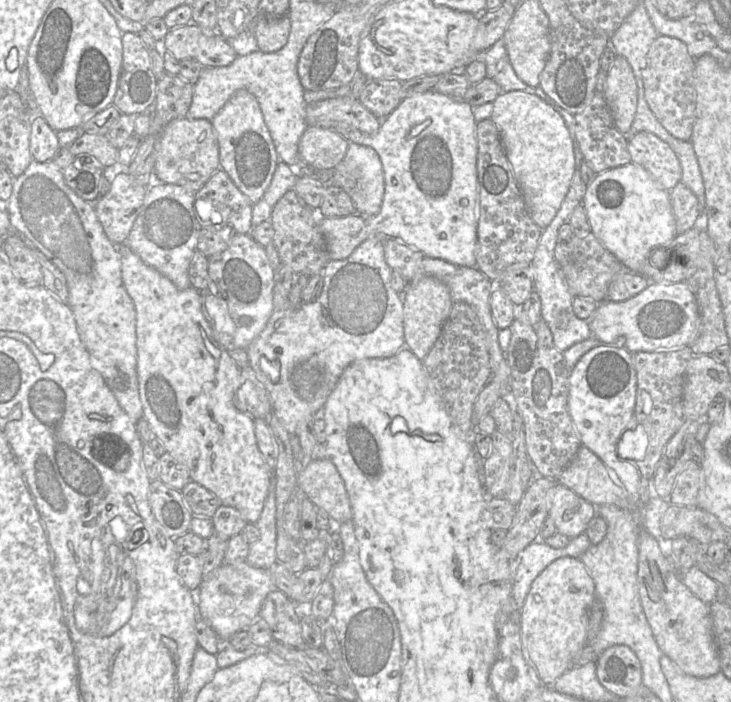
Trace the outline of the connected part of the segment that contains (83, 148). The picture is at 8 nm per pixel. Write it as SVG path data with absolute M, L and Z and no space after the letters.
M85 132L69 147L75 157L82 154L90 154L104 168L113 165L118 160L118 149L109 142L107 135L89 134Z

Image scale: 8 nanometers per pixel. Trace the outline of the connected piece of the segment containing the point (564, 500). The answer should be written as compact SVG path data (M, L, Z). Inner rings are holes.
M557 483L553 488L548 517L554 521L558 533L573 539L587 530L598 515L598 507Z

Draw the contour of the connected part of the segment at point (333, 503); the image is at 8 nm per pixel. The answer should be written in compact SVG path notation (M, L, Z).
M309 459L297 476L298 489L337 523L352 519L350 500L337 468L330 459Z

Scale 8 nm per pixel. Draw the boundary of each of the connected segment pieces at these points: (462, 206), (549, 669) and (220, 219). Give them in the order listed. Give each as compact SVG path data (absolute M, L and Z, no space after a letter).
M435 90L414 94L401 100L398 107L385 119L377 133L368 135L345 122L340 122L334 127L335 132L342 135L349 142L373 148L379 155L384 171L385 192L380 211L374 216L364 216L358 213L344 217L321 217L319 228L324 235L329 260L342 260L349 257L352 252L365 240L372 236L383 236L399 240L413 249L419 250L430 258L442 259L458 266L476 267L475 249L477 243L477 222L479 214L479 184L477 175L477 138L473 107L464 100L455 100Z
M563 557L548 565L533 581L521 609L521 640L524 655L535 668L541 682L551 686L569 670L573 660L587 643L589 613L596 602L596 589L587 567L579 558Z
M219 168L217 171L213 173L210 179L204 184L204 186L195 193L194 197L194 214L202 228L207 228L210 230L220 230L224 226L231 227L235 234L249 234L251 232L252 227L252 210L253 203L249 200L249 198L243 194L237 186L233 183L229 175Z

